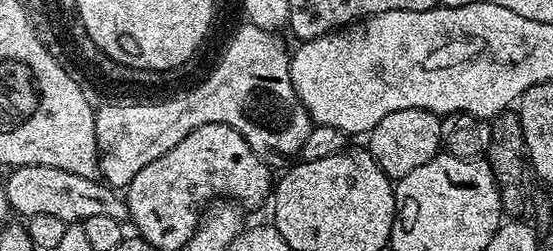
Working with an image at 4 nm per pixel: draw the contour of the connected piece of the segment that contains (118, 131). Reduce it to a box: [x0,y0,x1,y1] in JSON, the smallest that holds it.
[94,24,312,188]

